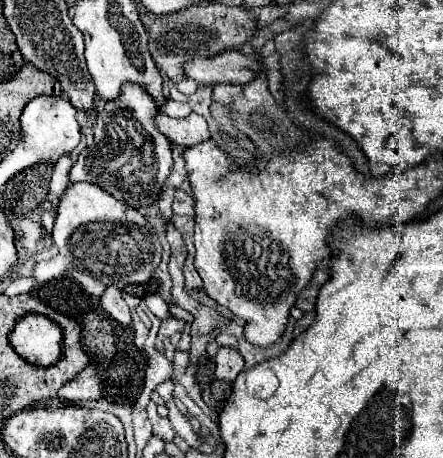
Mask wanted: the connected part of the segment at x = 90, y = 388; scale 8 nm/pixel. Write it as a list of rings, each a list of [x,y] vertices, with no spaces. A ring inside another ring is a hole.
[[[88,365],[72,381],[62,385],[62,391],[58,391],[58,399],[66,399],[74,403],[88,401],[88,399],[100,399],[100,379],[96,375],[96,367]]]

